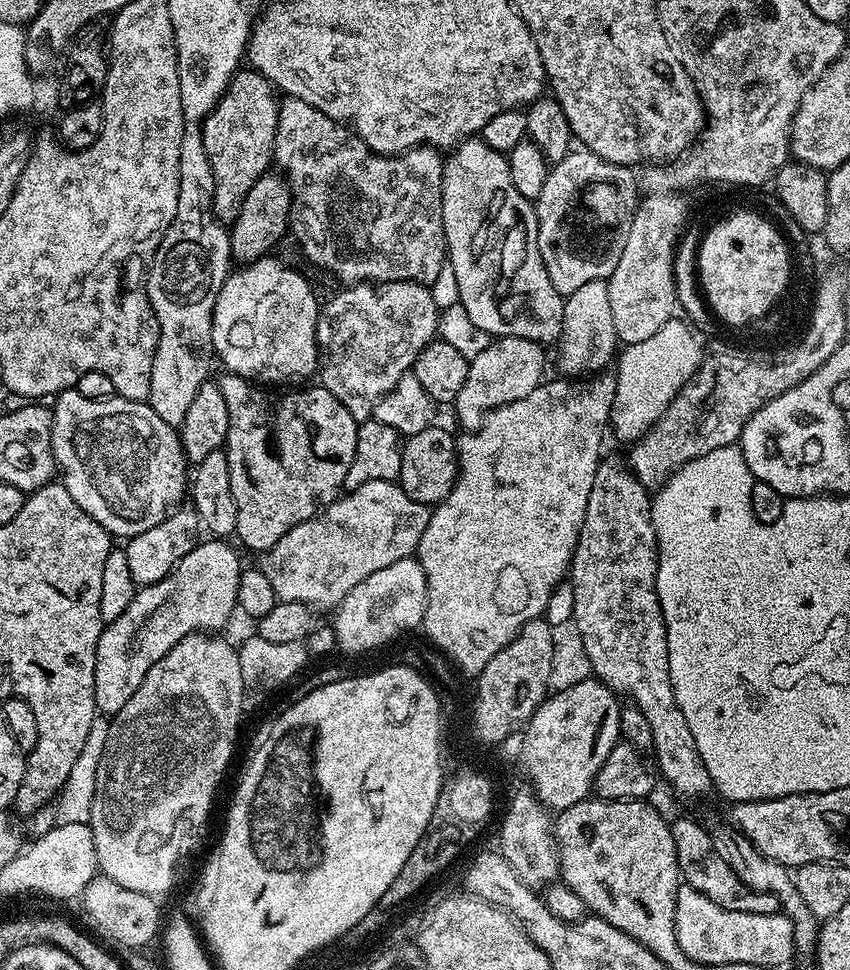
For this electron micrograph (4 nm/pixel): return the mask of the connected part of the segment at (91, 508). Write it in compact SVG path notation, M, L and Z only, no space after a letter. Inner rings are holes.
M75 387L57 393L52 404L51 446L62 483L86 514L90 514L109 535L131 538L164 520L188 488L188 459L173 425L159 418L145 401L124 397L102 400L86 398Z

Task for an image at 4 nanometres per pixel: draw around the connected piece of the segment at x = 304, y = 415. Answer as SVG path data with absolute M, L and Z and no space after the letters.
M225 371L223 375L224 377L219 377L218 383L222 390L222 398L226 401L226 414L230 414L226 451L228 453L228 465L230 466L230 490L234 494L234 506L236 507L235 535L237 537L240 536L241 542L246 547L253 548L256 554L263 554L268 549L274 547L280 536L286 534L292 527L306 522L341 495L344 488L346 470L350 470L350 462L354 458L358 422L350 414L350 410L346 410L346 406L342 406L342 402L338 402L338 398L334 398L334 394L327 392L323 386L308 388L305 392L288 392L285 396L276 396L271 400L260 389L263 387L257 386L253 381L243 380L241 376L235 376L230 371Z

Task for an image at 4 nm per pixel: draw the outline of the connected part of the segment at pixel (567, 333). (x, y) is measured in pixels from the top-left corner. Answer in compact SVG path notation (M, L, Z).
M602 280L586 282L566 297L564 317L560 327L560 368L565 377L584 378L589 374L600 374L608 363L613 363L618 352L618 341L614 330L614 317L610 311L610 290Z

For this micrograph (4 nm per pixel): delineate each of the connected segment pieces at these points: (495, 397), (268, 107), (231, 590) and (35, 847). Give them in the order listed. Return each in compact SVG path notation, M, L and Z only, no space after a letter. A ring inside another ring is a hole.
M502 336L493 339L482 354L469 360L466 386L458 390L454 401L456 416L462 423L479 426L488 413L510 402L518 402L518 398L526 398L530 390L541 384L545 379L544 360L540 356L532 356L531 348L534 348L531 340L523 340L521 336Z
M256 70L237 71L228 88L202 125L204 149L214 170L212 213L225 226L238 218L238 210L250 194L250 186L269 171L272 147L278 126L278 96L272 93L268 80Z
M208 540L198 542L166 578L137 589L121 617L109 621L100 633L95 656L95 702L103 715L119 713L137 692L150 666L178 641L191 632L219 631L235 613L242 563L228 543Z
M59 823L31 842L29 848L27 845L19 856L6 864L8 872L12 874L12 888L18 890L20 897L39 891L50 898L77 899L85 886L97 875L97 850L89 823Z

